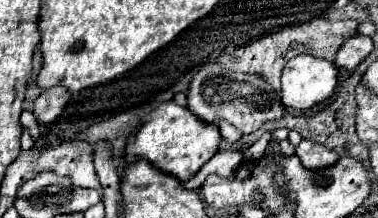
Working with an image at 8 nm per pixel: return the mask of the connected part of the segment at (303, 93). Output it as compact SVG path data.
M313 55L289 59L281 75L281 101L293 109L311 109L333 95L337 67Z

